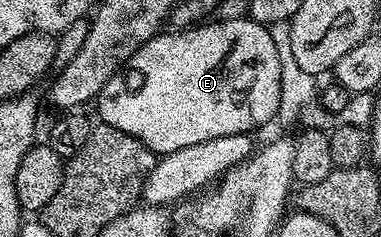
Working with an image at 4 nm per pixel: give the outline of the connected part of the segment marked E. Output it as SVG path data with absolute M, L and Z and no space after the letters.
M248 17L244 19L223 19L220 21L205 21L184 29L169 29L159 33L151 41L147 41L133 56L103 85L101 94L95 100L97 111L101 114L100 122L106 127L114 127L147 145L158 156L171 153L175 149L187 149L187 145L199 145L199 141L212 141L215 137L231 137L231 133L249 135L256 127L264 123L274 122L279 109L281 96L281 57L282 52L277 51L277 43L268 26L257 23Z

